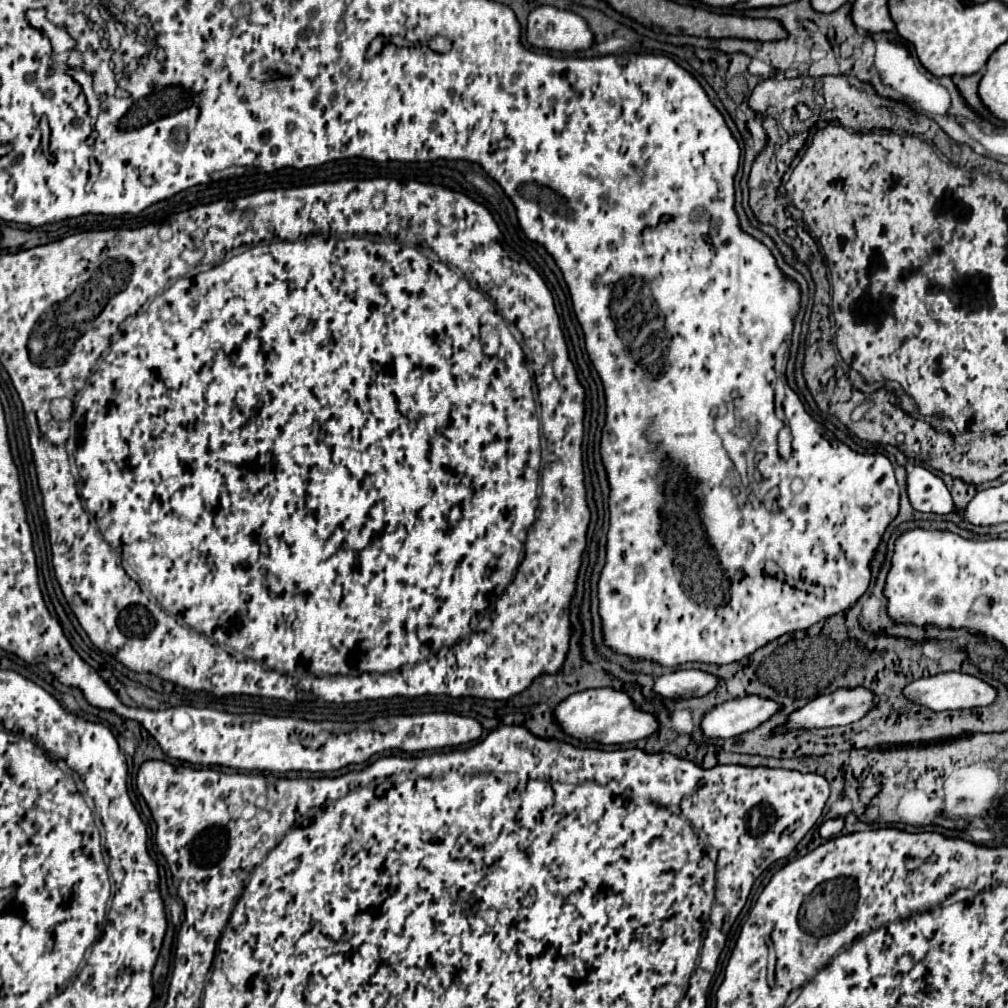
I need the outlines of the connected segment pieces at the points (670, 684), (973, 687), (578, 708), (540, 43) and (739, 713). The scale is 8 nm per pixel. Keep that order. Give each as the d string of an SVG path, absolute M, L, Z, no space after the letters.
M677 670L655 680L653 692L661 698L697 698L709 694L717 686L717 678L701 670Z
M947 672L947 674L935 674L929 678L919 678L913 680L911 684L907 684L903 688L903 696L909 702L915 702L917 706L929 708L933 712L943 712L943 710L965 710L965 708L979 708L979 706L989 706L997 692L993 686L989 686L987 682L969 676L969 674L961 674L961 672Z
M597 688L583 690L567 696L553 710L553 720L561 726L561 730L581 742L597 742L597 744L629 744L641 740L657 730L655 716L641 712L633 706L633 700L625 692L617 692L613 688Z
M539 6L529 14L527 40L543 50L577 52L591 48L593 32L585 18L575 12Z
M759 696L735 698L709 710L701 720L701 732L707 738L735 738L763 724L777 708L775 702Z

